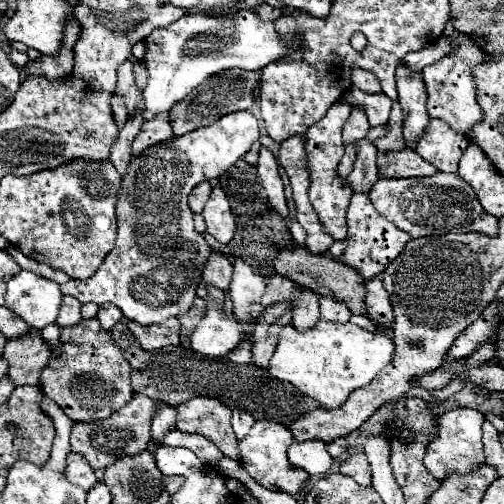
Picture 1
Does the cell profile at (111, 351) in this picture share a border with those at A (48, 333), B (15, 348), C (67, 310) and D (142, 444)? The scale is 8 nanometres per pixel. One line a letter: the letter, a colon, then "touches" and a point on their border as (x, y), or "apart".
A: touches (61, 343)
B: touches (42, 370)
C: touches (72, 325)
D: touches (109, 415)

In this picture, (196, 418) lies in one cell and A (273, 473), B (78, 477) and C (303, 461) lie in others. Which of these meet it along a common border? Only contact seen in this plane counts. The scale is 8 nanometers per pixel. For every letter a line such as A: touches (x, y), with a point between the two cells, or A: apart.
A: touches (238, 449)
B: apart
C: apart

